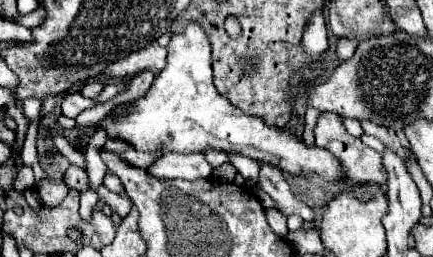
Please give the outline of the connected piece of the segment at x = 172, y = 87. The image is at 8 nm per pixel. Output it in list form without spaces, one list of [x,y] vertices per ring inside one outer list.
[[[191,22],[187,24],[185,32],[183,34],[173,34],[171,38],[171,44],[169,44],[169,58],[167,58],[167,66],[165,70],[155,78],[155,82],[151,84],[149,92],[133,102],[129,102],[125,106],[123,112],[119,114],[113,114],[113,116],[107,116],[105,120],[99,122],[99,128],[103,128],[107,132],[109,138],[115,138],[115,140],[125,140],[129,142],[135,150],[141,150],[141,152],[159,152],[159,154],[165,154],[165,152],[183,152],[183,154],[191,154],[191,152],[201,152],[205,154],[207,150],[221,150],[221,152],[227,152],[227,154],[241,154],[241,156],[247,156],[251,160],[257,160],[259,164],[271,164],[275,168],[279,168],[281,172],[287,172],[291,176],[311,176],[311,174],[317,174],[325,184],[323,184],[323,190],[325,190],[325,198],[329,198],[329,184],[335,182],[335,184],[341,184],[341,186],[347,186],[347,190],[343,190],[345,194],[353,194],[357,196],[359,200],[369,200],[369,192],[363,190],[363,186],[355,186],[355,184],[349,184],[347,182],[347,176],[339,164],[339,160],[319,148],[319,146],[307,146],[299,136],[295,136],[293,132],[285,130],[285,128],[277,128],[277,126],[271,126],[271,124],[265,124],[265,120],[261,120],[259,116],[249,116],[245,112],[241,112],[239,108],[235,108],[227,98],[223,98],[217,88],[213,86],[213,70],[211,70],[211,44],[209,44],[209,38],[207,34],[203,32],[203,28],[197,24],[197,22]]]

